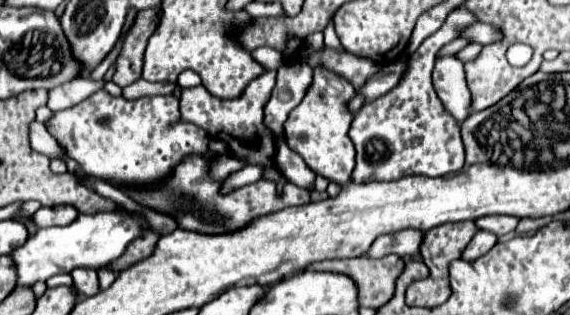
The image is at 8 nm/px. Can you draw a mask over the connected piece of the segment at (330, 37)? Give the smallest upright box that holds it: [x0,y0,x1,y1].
[324,21,344,51]

